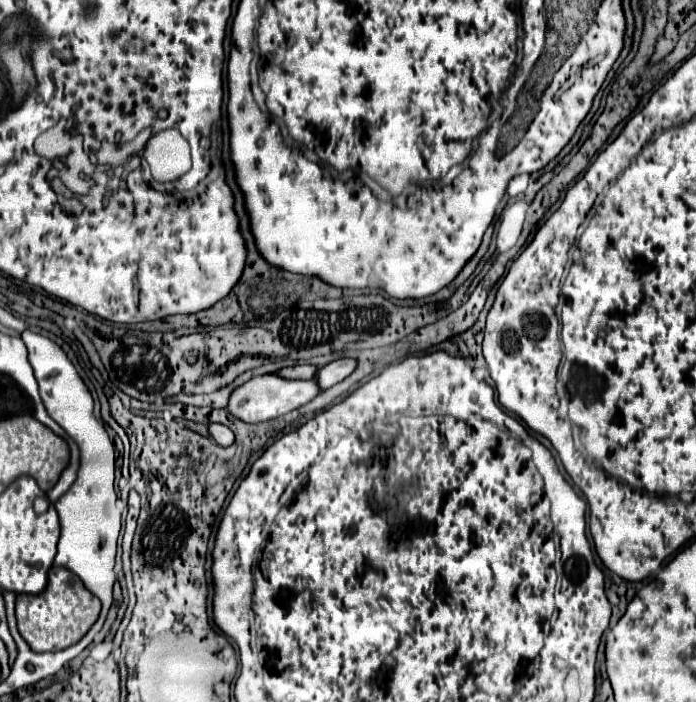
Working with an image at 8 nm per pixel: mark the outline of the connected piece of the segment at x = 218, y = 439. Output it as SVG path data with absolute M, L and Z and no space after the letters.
M211 423L209 425L209 431L211 431L211 437L213 437L213 441L219 445L219 447L227 448L233 441L235 441L235 437L233 437L233 431L229 429L229 427L225 427L225 425L219 425L219 423Z

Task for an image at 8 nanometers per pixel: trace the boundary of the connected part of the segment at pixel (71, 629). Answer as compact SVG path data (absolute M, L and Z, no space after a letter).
M53 565L49 569L49 583L47 583L45 591L41 591L39 595L17 595L17 627L19 627L19 633L29 643L29 647L37 653L67 649L67 645L75 645L91 629L91 625L97 621L99 611L101 611L101 601L91 591L85 589L81 579L77 579L71 571L57 567L57 565Z

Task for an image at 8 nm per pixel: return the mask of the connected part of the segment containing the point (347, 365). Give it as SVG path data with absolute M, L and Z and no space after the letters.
M349 357L337 359L337 361L333 361L333 363L329 363L329 365L319 369L317 383L325 391L325 389L333 387L335 383L343 381L345 377L349 377L355 371L355 367L357 367L357 359L349 359Z

